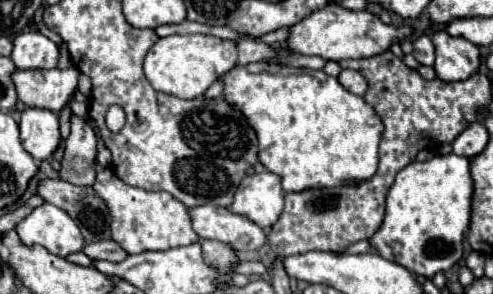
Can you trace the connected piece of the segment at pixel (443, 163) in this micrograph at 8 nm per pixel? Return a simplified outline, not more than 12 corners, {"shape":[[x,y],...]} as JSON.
{"shape":[[470,160],[410,162],[376,252],[432,278],[464,256]]}

